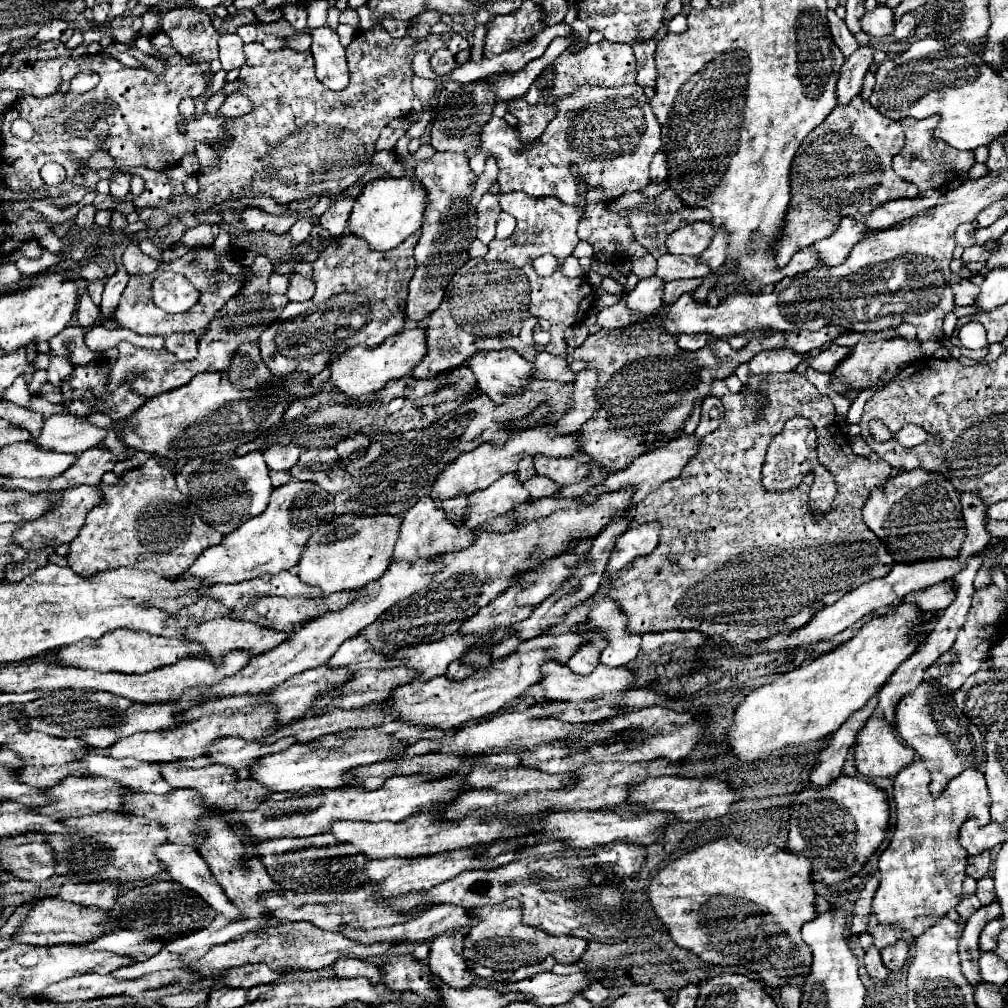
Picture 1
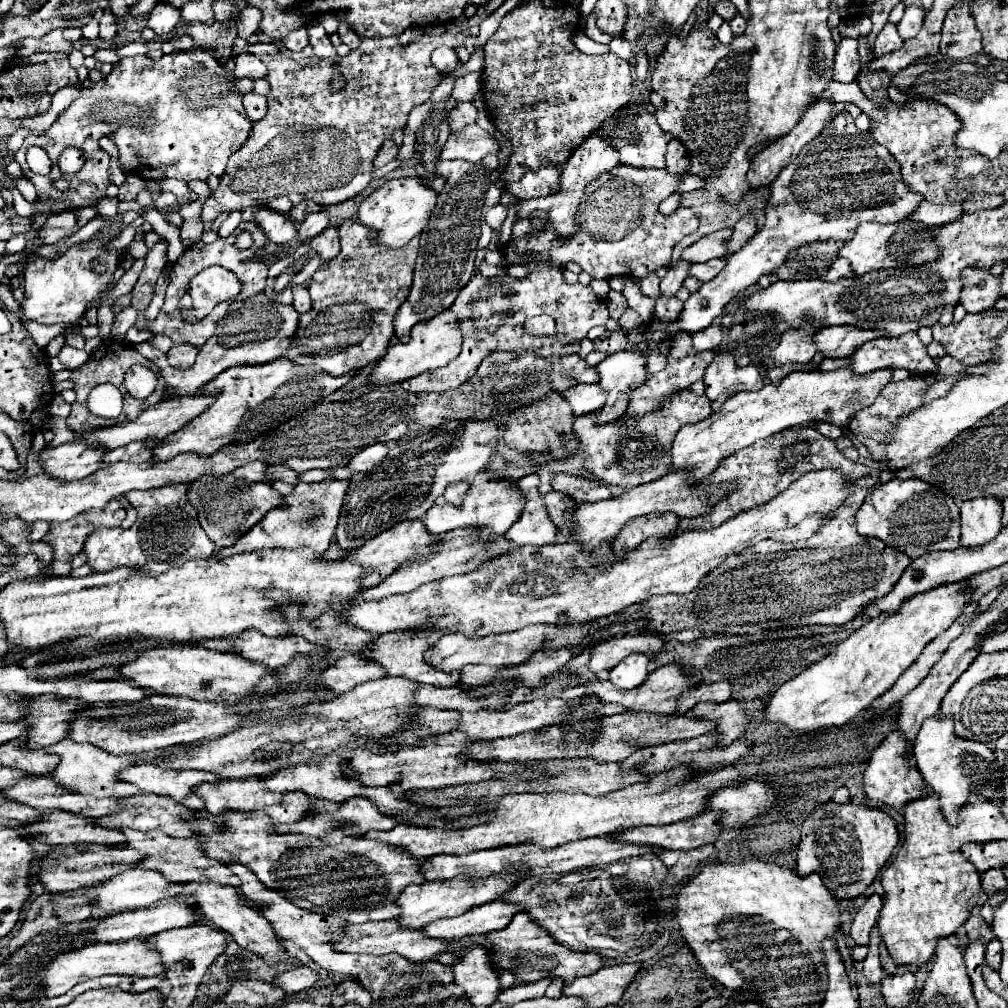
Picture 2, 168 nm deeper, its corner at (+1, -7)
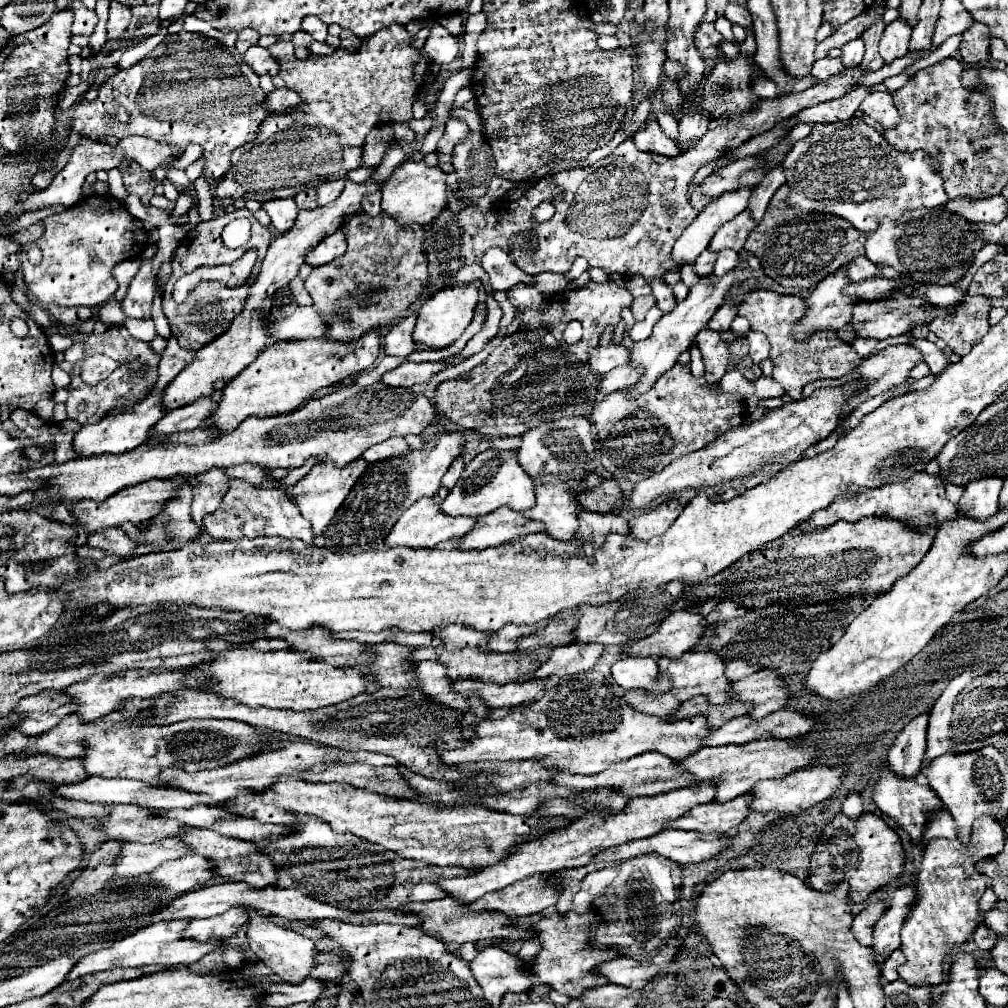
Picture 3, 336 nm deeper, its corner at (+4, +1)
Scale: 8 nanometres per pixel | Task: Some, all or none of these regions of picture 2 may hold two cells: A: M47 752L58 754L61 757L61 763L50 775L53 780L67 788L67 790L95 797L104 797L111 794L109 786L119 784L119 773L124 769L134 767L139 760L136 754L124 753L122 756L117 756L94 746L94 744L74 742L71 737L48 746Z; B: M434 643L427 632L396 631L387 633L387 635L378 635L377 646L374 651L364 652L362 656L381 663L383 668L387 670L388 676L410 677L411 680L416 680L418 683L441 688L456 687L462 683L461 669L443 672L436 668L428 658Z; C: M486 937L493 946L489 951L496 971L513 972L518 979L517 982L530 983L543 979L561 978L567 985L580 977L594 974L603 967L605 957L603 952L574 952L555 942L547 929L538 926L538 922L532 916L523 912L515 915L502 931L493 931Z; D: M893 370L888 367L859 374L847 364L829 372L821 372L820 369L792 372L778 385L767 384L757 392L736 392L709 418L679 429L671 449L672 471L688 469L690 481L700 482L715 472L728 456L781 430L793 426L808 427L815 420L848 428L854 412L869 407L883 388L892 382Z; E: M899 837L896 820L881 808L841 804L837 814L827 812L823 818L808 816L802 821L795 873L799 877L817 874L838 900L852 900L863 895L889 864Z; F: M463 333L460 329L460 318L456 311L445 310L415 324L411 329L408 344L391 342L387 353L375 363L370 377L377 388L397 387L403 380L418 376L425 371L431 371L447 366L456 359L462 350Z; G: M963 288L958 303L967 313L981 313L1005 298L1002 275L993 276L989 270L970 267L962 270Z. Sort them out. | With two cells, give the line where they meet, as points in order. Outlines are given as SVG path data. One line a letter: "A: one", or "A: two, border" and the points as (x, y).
A: one
B: one
C: one
D: one
E: one
F: one
G: one

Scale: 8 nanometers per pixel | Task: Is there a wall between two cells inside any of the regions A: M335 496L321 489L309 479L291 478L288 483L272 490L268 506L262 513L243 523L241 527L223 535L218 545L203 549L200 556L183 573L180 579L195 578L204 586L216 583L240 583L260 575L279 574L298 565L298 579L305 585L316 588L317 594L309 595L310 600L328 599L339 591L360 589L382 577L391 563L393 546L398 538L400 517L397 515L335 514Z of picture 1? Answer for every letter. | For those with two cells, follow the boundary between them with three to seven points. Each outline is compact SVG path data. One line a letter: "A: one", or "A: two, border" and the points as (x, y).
A: two, border (334, 513), (307, 539), (297, 564)

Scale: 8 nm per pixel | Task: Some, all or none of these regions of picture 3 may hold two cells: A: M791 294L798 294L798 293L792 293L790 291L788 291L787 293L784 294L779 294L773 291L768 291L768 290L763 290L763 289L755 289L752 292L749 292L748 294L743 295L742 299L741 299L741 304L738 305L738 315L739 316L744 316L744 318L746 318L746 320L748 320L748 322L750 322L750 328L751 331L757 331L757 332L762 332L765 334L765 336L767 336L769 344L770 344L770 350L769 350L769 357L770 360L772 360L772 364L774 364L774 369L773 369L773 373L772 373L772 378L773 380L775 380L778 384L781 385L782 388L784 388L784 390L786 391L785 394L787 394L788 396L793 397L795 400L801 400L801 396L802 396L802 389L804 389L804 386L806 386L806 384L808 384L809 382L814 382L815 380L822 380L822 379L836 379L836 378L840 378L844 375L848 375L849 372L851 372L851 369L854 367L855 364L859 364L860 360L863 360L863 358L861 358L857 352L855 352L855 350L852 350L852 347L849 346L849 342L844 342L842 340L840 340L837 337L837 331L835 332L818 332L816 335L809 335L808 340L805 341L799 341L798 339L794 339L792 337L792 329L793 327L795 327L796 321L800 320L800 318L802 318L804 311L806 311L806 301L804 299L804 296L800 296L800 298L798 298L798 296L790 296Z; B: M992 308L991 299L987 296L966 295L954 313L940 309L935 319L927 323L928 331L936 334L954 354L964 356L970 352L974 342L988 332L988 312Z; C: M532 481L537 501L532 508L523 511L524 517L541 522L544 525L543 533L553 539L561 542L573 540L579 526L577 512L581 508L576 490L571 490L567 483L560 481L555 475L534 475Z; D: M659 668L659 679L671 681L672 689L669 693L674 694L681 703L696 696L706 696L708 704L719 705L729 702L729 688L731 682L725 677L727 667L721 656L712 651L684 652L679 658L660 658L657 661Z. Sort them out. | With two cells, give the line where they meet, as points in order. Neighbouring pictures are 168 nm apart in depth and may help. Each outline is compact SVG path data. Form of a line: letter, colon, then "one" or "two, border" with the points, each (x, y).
A: one
B: one
C: one
D: one

